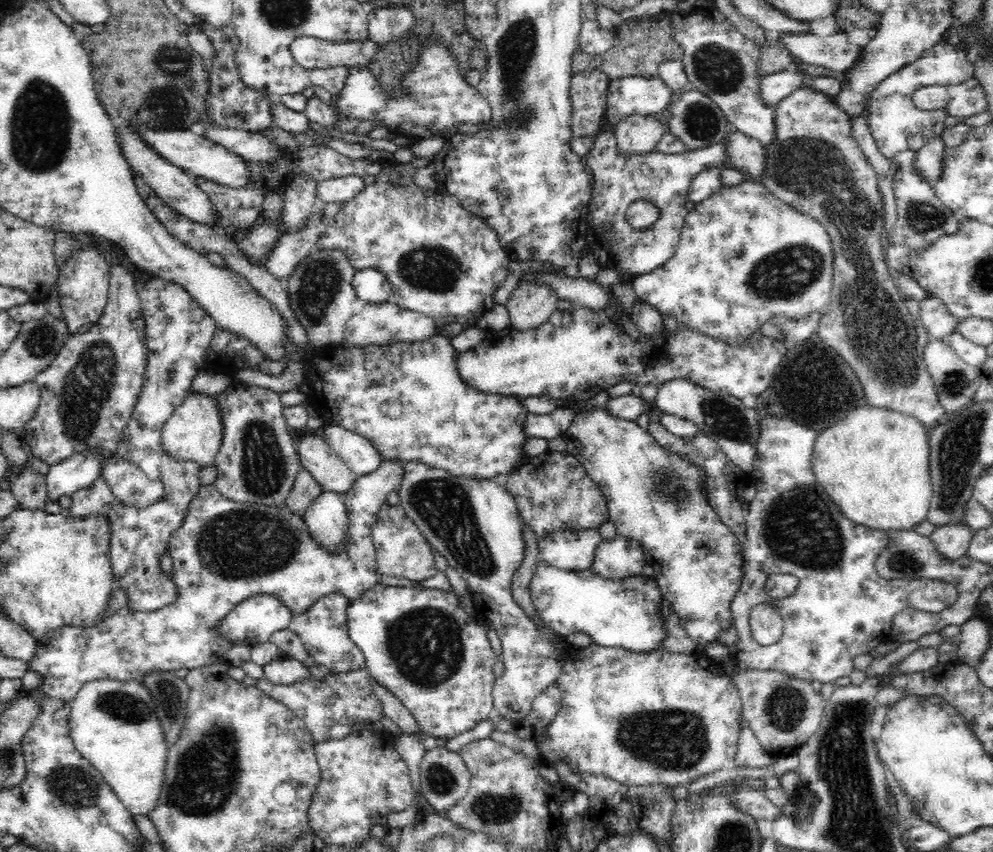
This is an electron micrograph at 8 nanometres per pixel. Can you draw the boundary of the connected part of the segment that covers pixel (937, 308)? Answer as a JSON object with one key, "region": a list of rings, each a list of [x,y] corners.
{"region":[[[927,296],[920,302],[919,317],[932,339],[949,344],[950,334],[956,332],[959,319],[952,316],[948,307],[939,298]]]}

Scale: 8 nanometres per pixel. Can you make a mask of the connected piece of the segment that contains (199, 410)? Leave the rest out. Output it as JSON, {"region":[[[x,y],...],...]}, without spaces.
{"region":[[[190,392],[165,422],[162,441],[166,451],[173,457],[178,457],[180,461],[198,461],[203,467],[207,467],[219,454],[223,436],[223,414],[218,396]]]}

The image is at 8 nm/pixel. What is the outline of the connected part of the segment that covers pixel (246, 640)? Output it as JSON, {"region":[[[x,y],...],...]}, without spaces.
{"region":[[[275,593],[254,595],[232,608],[222,623],[222,632],[233,646],[249,645],[252,648],[260,643],[270,642],[270,635],[274,632],[288,629],[292,616],[291,607]]]}

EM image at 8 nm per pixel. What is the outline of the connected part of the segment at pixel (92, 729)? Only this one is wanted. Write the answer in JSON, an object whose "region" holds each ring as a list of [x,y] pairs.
{"region":[[[94,680],[71,703],[69,731],[76,750],[104,775],[128,811],[148,815],[158,804],[169,750],[150,691],[139,680]]]}

